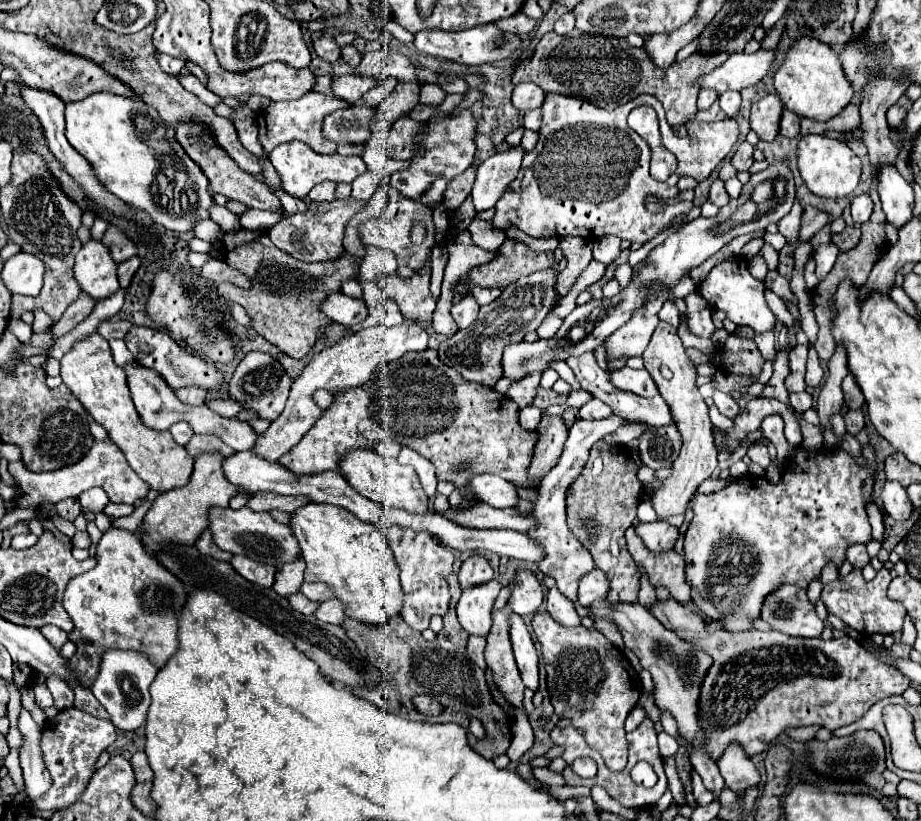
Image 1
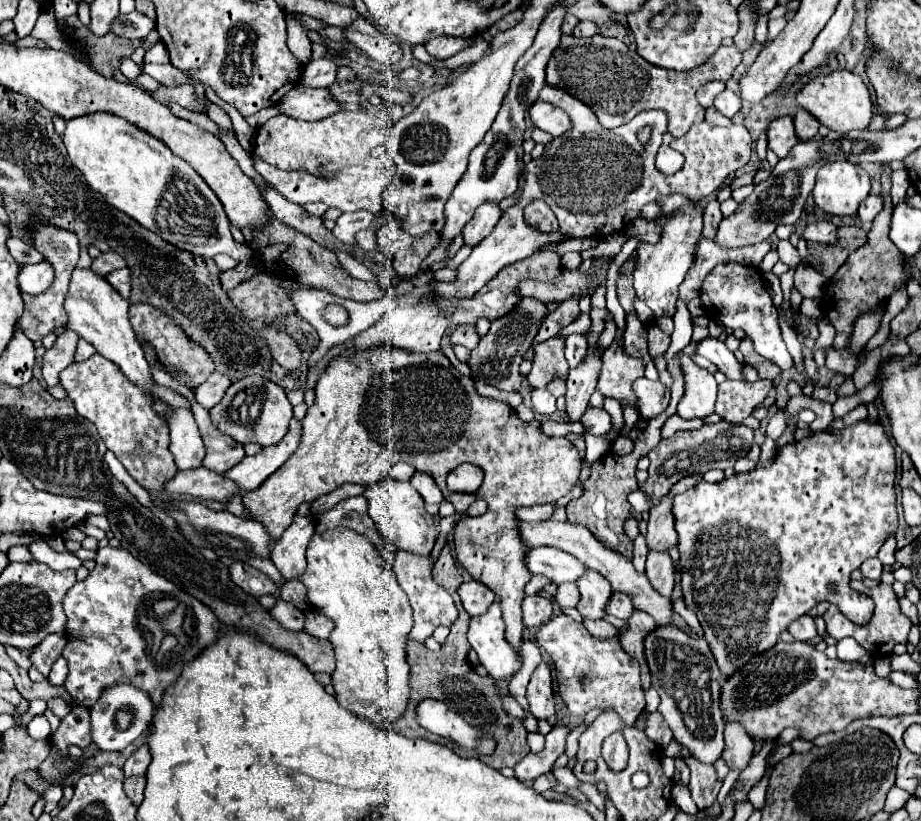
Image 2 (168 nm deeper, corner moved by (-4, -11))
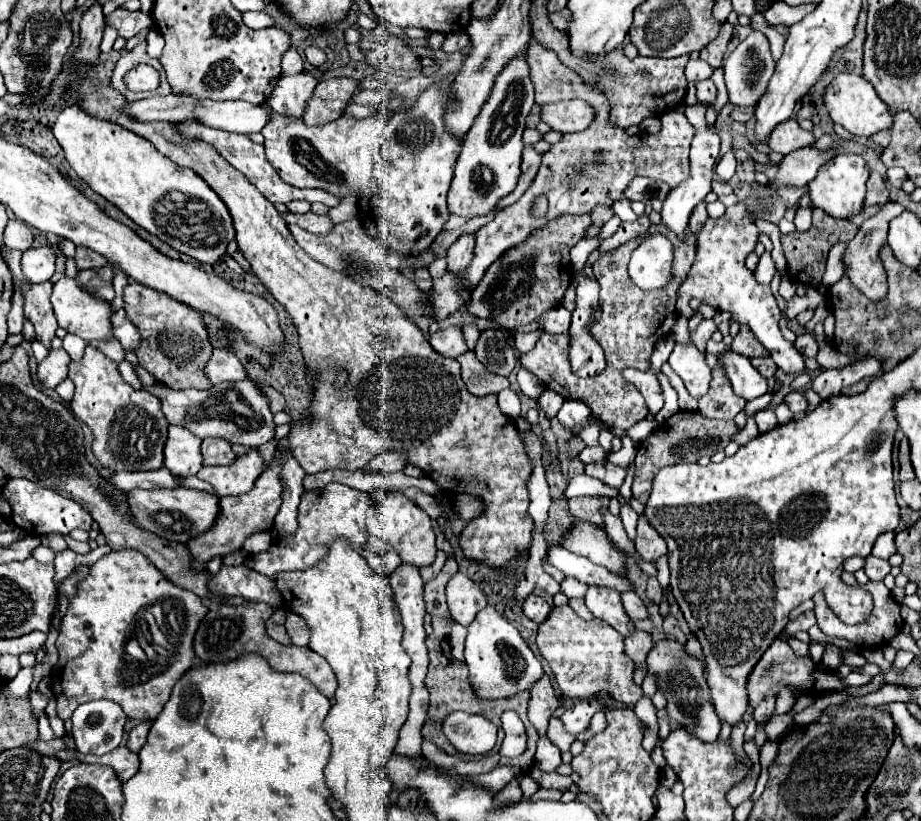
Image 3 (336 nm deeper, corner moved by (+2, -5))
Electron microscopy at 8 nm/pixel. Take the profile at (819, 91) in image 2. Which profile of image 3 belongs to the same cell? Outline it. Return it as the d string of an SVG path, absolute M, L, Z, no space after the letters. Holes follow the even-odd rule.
M850 73L836 75L832 85L824 93L824 103L834 123L842 125L850 135L856 135L862 139L870 139L874 133L882 129L890 129L894 125L894 115L890 107L876 95L874 87L860 75L850 75Z

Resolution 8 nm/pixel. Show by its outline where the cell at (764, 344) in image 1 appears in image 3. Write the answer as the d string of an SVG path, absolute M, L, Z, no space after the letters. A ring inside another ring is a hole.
M682 411L670 417L668 423L656 427L646 441L638 445L636 455L636 477L632 483L632 495L640 503L646 503L652 487L652 477L660 471L660 467L674 465L674 463L696 463L700 457L712 457L716 451L724 451L724 447L730 443L732 435L736 433L734 421L716 421L706 419L698 411Z

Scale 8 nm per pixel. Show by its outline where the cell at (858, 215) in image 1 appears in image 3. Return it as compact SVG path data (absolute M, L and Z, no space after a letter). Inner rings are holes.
M872 171L868 179L868 193L866 193L866 205L884 205L888 201L888 187L880 173Z

